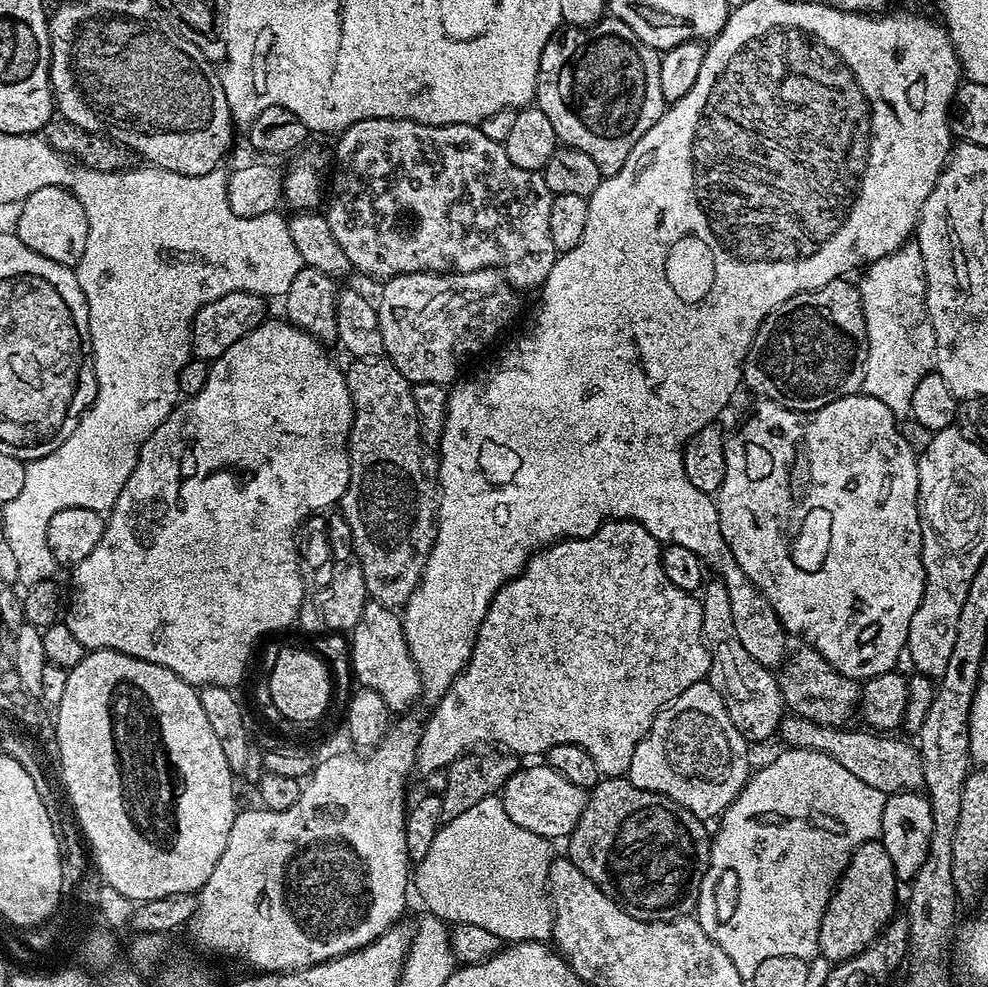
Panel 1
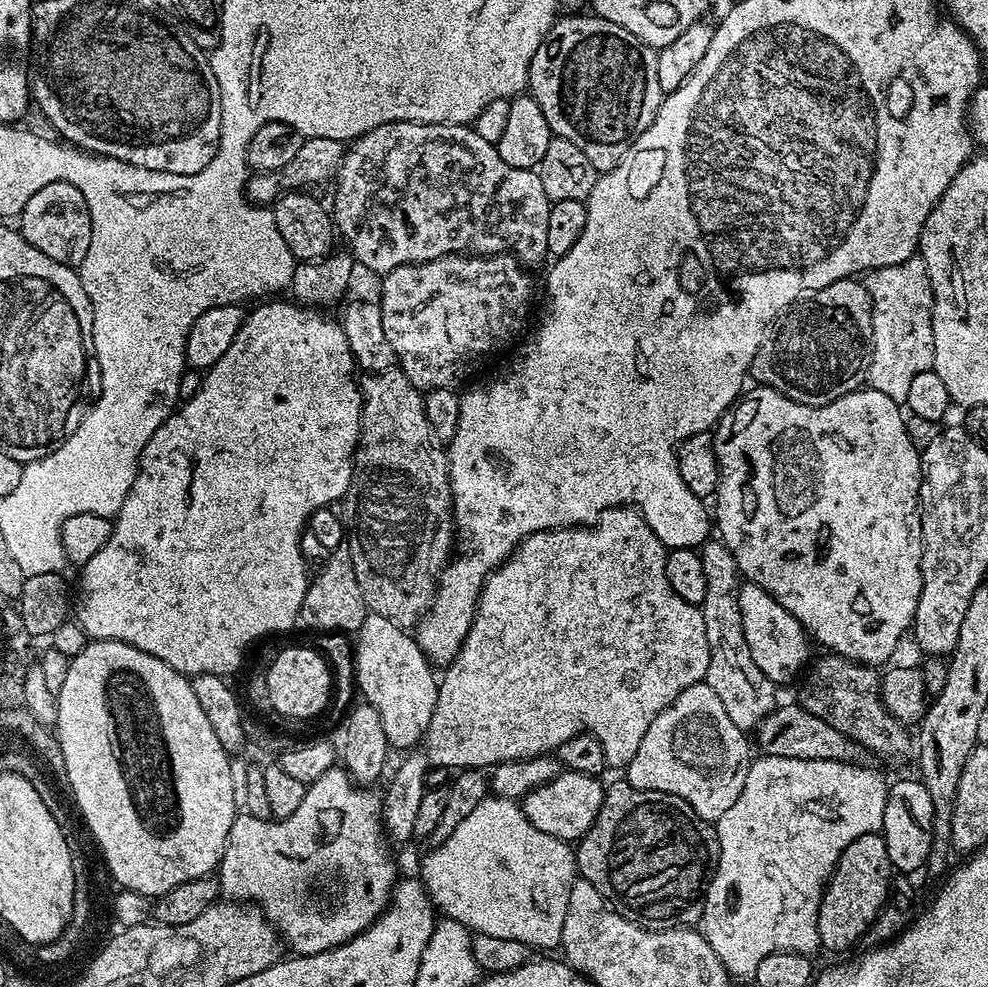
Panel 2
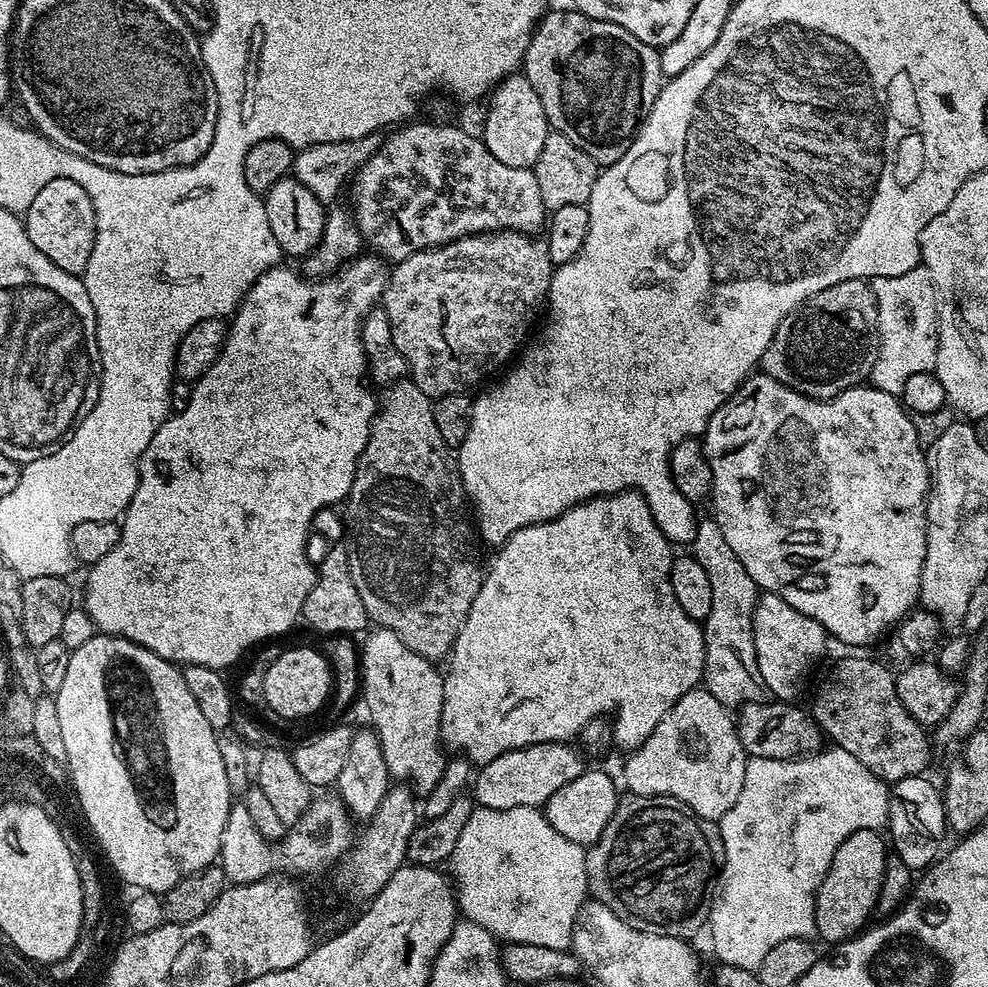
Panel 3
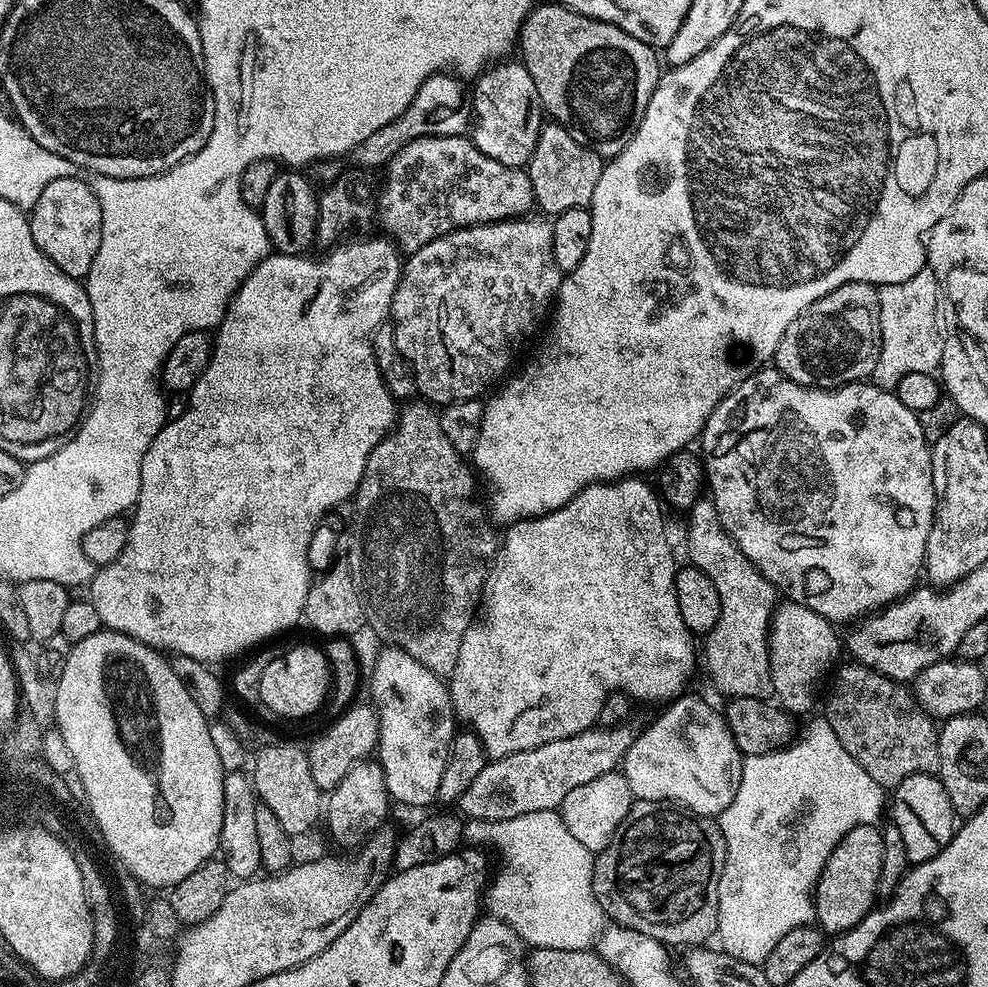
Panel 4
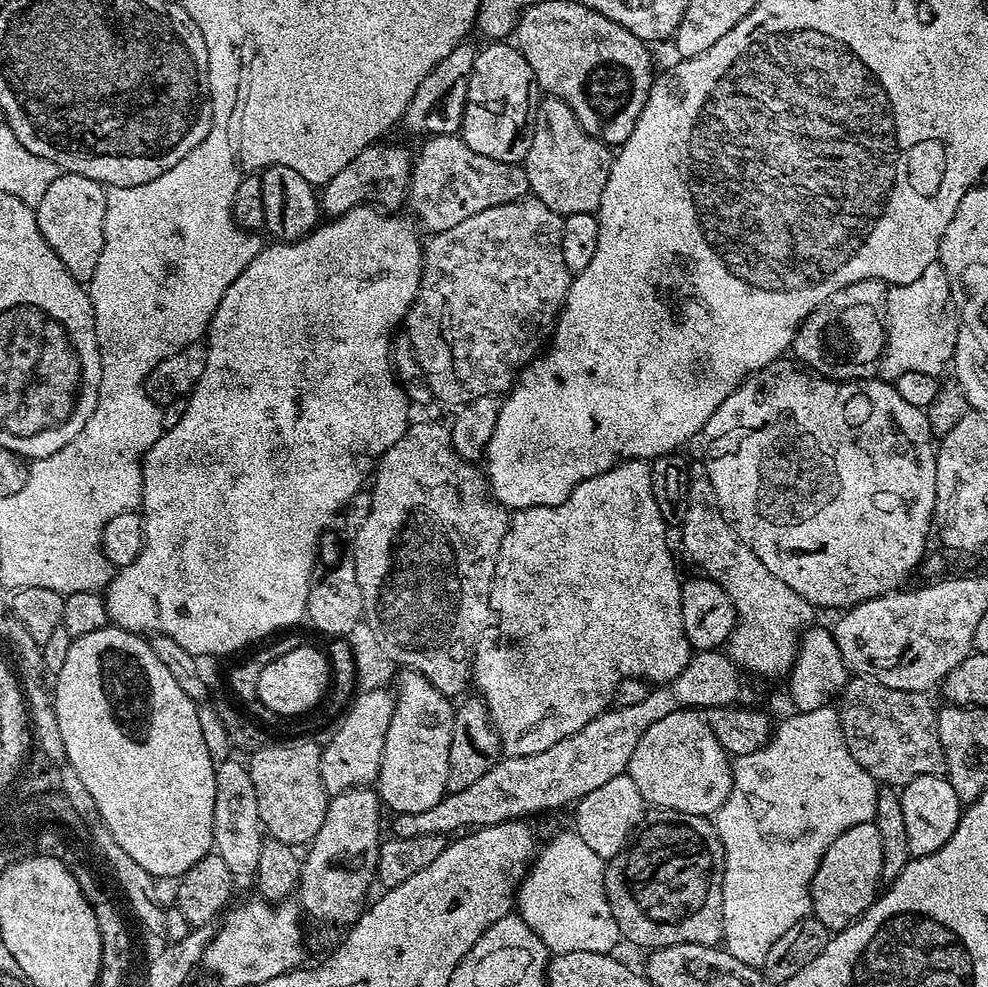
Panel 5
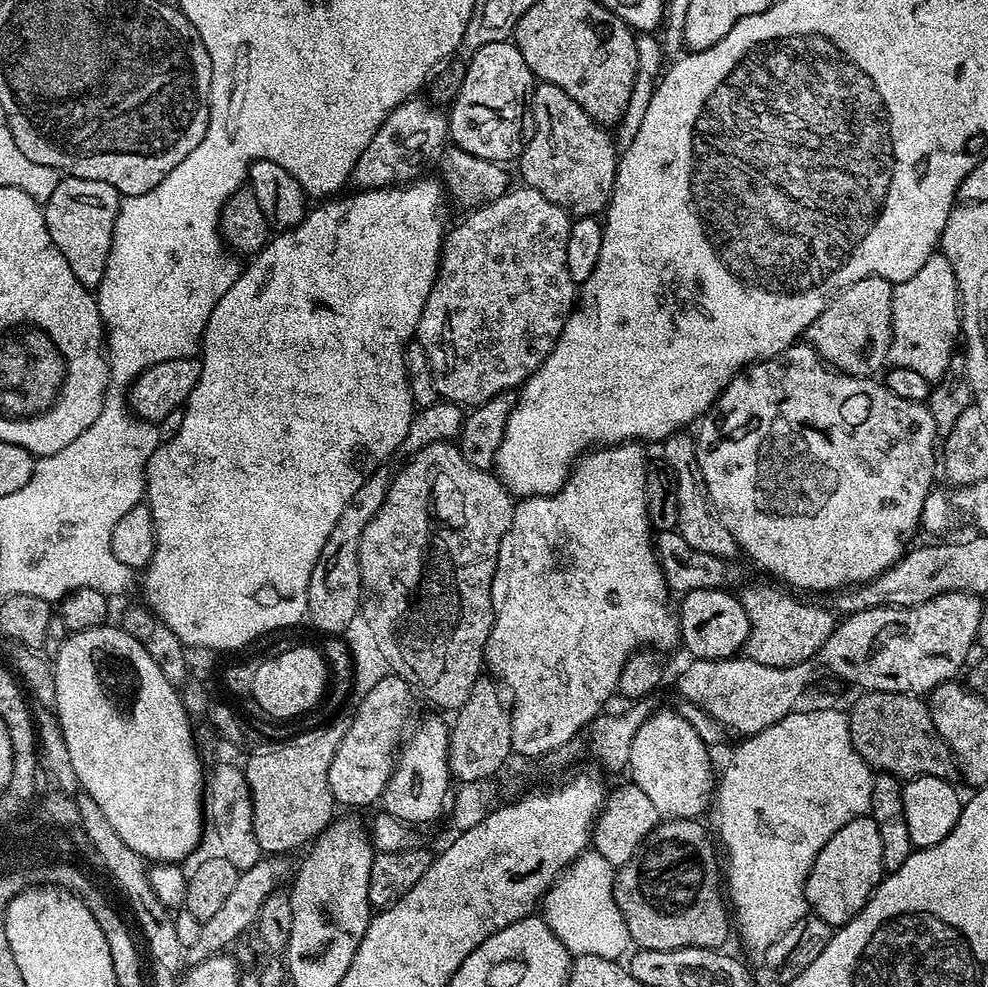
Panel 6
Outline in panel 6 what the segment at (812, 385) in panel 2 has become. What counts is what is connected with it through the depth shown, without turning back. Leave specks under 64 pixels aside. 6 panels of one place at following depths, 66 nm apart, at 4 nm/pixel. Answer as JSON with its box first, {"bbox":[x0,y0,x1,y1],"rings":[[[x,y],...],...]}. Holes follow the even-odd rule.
{"bbox":[806,276,893,378],"rings":[[[867,276],[854,282],[848,288],[842,288],[824,309],[818,318],[808,327],[806,343],[820,355],[821,360],[829,368],[844,372],[847,376],[866,376],[869,378],[877,375],[880,367],[885,367],[892,341],[892,290],[893,283],[881,276]]]}

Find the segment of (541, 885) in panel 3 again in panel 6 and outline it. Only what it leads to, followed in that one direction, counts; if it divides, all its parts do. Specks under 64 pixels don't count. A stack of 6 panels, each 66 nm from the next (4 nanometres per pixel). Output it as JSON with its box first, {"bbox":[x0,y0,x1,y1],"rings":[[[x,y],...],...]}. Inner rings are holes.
{"bbox":[542,850,629,960],"rings":[[[586,850],[556,877],[545,892],[542,919],[548,923],[550,930],[554,930],[558,942],[562,942],[573,957],[597,956],[620,960],[623,952],[629,951],[626,922],[614,898],[615,881],[616,869],[612,864],[595,850]]]}

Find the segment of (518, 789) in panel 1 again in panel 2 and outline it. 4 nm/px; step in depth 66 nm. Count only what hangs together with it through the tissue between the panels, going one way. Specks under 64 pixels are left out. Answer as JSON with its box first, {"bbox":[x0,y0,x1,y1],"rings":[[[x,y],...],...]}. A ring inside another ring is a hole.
{"bbox":[522,770,605,842],"rings":[[[560,770],[555,778],[546,784],[538,785],[532,792],[524,796],[522,807],[526,818],[538,826],[538,830],[546,830],[546,834],[554,834],[554,838],[569,842],[578,842],[594,826],[594,818],[598,818],[598,810],[602,810],[605,785],[595,776],[586,773]]]}

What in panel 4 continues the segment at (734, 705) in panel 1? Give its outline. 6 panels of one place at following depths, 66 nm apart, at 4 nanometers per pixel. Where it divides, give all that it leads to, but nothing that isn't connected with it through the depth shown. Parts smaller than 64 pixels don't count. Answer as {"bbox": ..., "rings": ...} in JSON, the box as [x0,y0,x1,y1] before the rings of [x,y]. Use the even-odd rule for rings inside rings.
{"bbox":[687,498,778,698],"rings":[[[710,498],[697,500],[696,505],[687,509],[688,516],[688,556],[691,567],[701,568],[714,582],[714,590],[720,595],[720,617],[718,622],[706,634],[708,640],[702,644],[702,664],[708,667],[708,676],[712,684],[724,695],[724,698],[734,696],[754,696],[764,698],[771,693],[772,680],[768,676],[768,630],[772,622],[772,614],[776,611],[778,593],[776,587],[761,574],[758,569],[738,550],[734,538],[722,526],[718,518],[716,504]]]}

